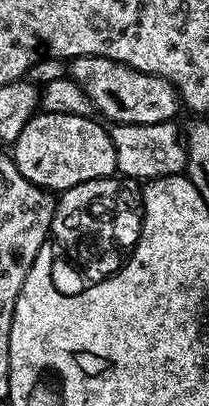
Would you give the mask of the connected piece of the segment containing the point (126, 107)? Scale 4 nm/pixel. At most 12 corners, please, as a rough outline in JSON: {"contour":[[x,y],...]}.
{"contour":[[99,55],[68,75],[111,124],[171,122],[178,91],[164,77]]}

